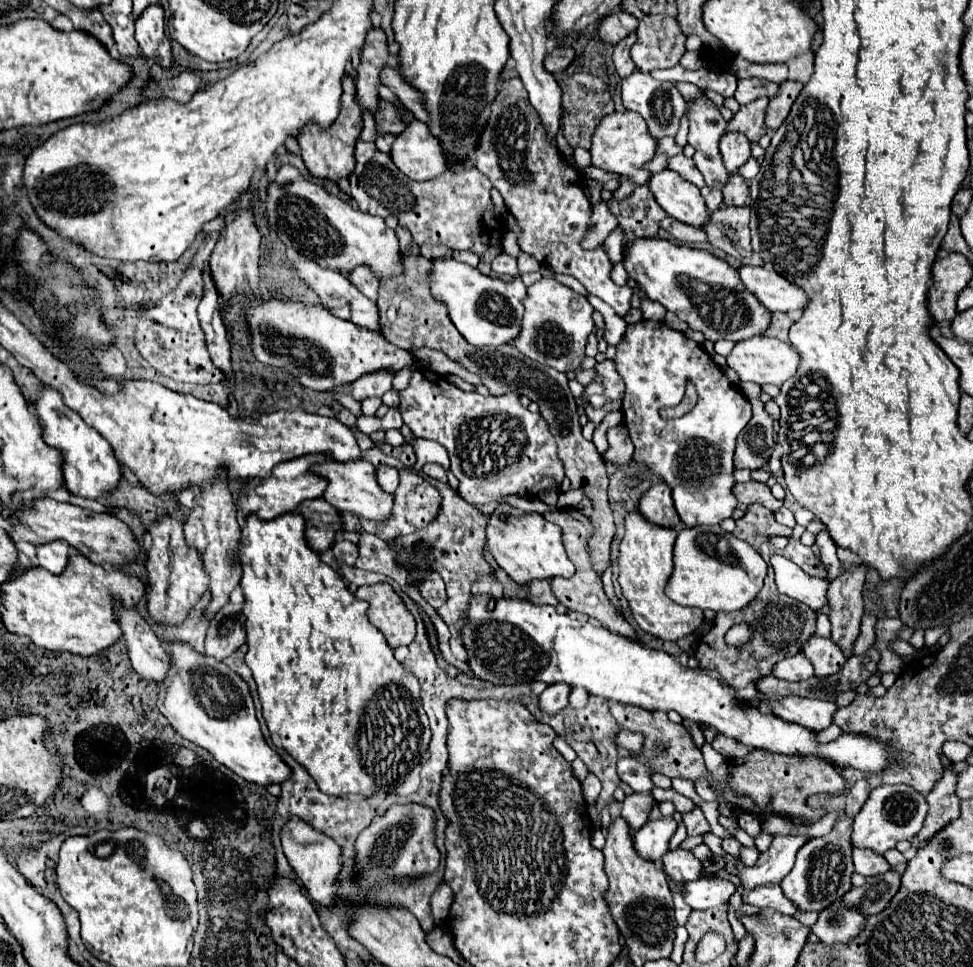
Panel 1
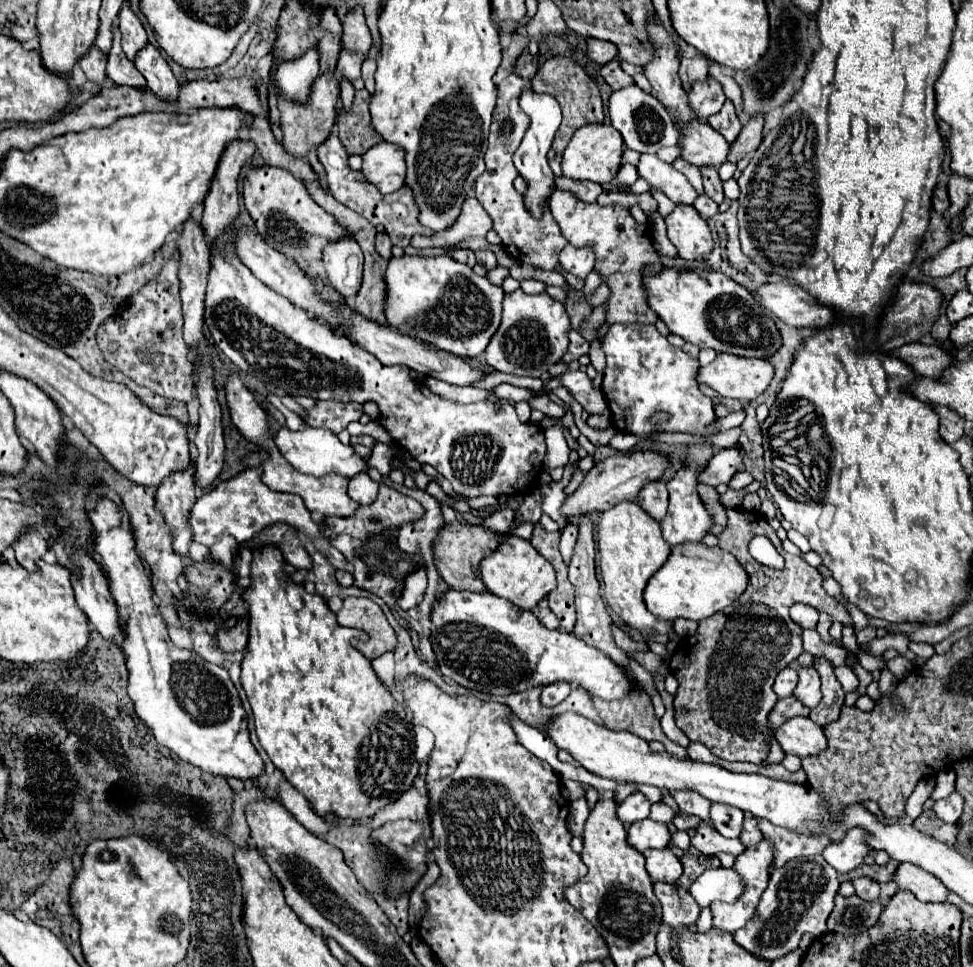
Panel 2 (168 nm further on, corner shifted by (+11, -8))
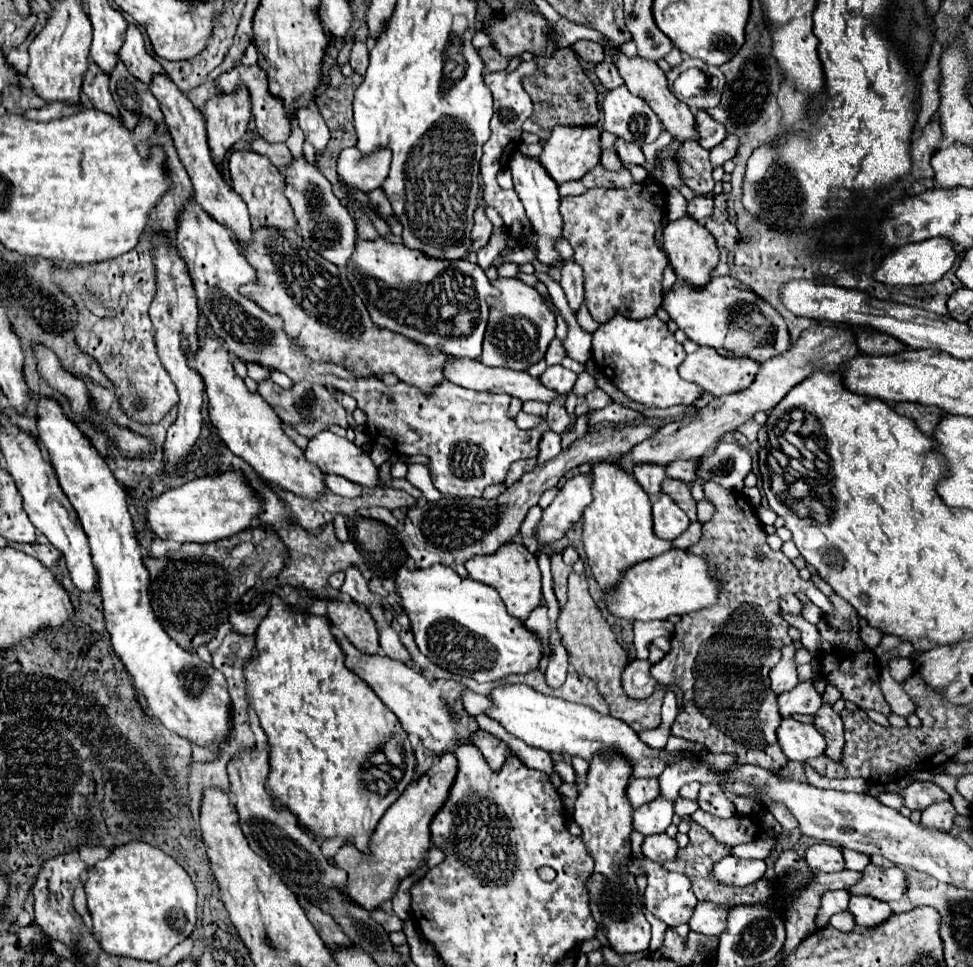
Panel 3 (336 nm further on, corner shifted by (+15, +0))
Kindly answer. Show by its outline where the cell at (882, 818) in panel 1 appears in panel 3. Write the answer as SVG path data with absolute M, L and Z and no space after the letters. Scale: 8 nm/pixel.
M816 843L806 849L804 857L808 859L808 865L812 869L820 869L824 873L834 873L844 869L844 855L840 847L828 845L828 843Z

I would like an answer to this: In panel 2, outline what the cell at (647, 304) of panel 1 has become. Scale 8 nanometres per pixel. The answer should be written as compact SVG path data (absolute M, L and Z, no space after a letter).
M556 189L550 197L550 213L556 219L562 235L574 247L592 247L596 255L594 269L600 273L602 281L608 283L610 297L604 303L606 323L656 323L658 315L650 311L646 289L644 289L644 271L662 271L660 255L650 239L650 225L640 225L634 221L628 209L620 205L598 205L580 201L574 193Z

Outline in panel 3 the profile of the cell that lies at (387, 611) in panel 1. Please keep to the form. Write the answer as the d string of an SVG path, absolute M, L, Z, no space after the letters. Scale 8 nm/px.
M328 601L328 619L348 637L350 643L354 643L362 653L378 653L378 629L364 605L356 601Z

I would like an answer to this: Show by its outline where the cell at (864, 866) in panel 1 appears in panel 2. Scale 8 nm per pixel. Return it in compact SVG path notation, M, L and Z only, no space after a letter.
M860 877L860 879L854 879L852 885L854 885L856 895L858 895L860 899L864 899L864 901L868 901L868 903L880 899L880 885L874 883L872 879L868 879L868 877Z

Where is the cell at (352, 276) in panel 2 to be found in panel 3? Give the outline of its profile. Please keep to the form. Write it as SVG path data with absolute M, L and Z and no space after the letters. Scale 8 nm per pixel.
M294 159L288 171L282 171L288 183L286 195L296 213L298 231L310 239L310 247L336 267L346 267L356 251L356 223L344 203L332 193L330 181L308 161Z

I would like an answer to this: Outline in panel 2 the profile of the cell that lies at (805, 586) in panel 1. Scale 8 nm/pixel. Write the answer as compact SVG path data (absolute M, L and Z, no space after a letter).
M796 603L790 607L790 617L794 623L798 623L802 629L814 629L818 623L818 611L810 605Z

